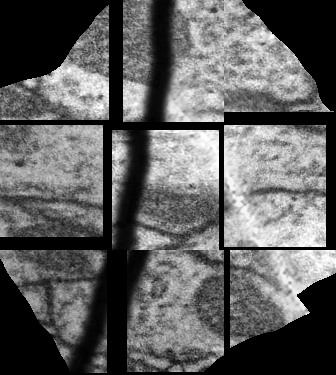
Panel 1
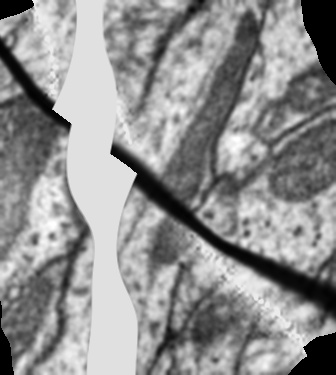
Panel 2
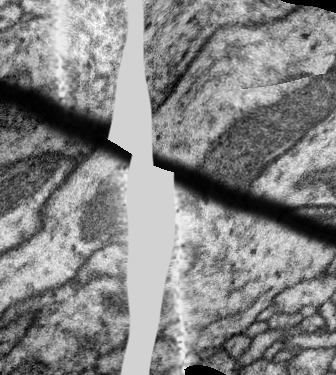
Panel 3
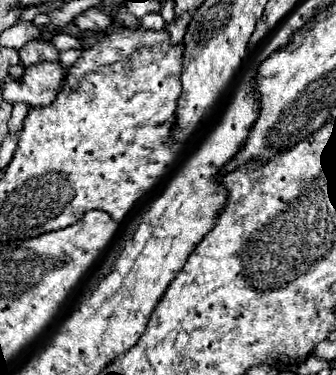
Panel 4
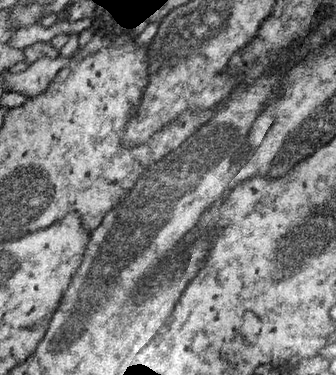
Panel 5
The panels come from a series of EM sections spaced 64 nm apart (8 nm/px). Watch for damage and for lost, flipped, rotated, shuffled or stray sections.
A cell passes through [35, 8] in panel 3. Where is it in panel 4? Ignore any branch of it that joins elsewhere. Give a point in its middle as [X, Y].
[328, 351]

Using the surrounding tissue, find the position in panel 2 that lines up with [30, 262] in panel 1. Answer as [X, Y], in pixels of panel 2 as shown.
[211, 359]

